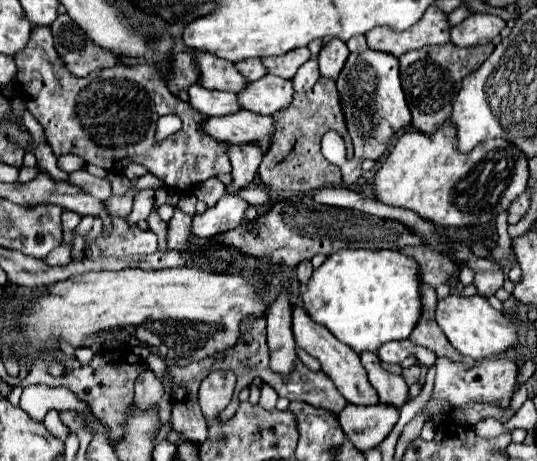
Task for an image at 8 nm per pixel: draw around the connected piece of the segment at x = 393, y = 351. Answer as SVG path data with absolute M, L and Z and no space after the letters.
M396 340L396 342L386 342L380 350L378 350L378 356L382 362L386 364L402 364L402 360L406 360L412 352L412 344L410 340Z

